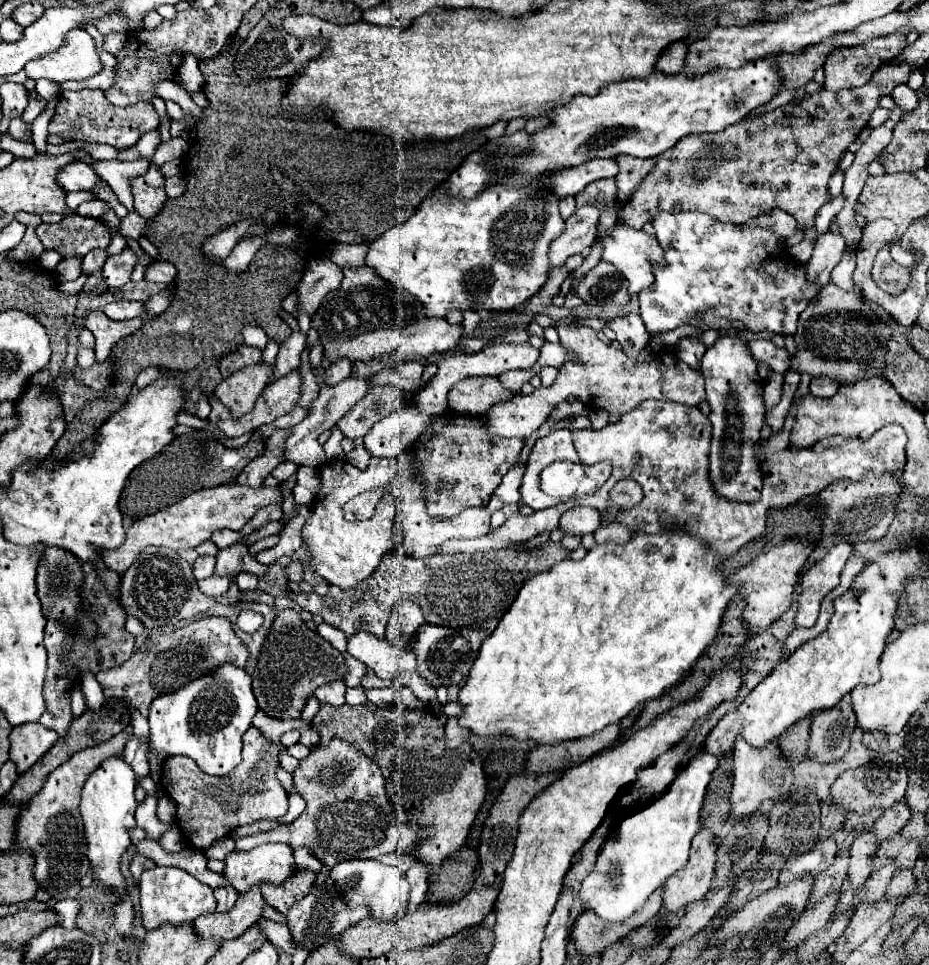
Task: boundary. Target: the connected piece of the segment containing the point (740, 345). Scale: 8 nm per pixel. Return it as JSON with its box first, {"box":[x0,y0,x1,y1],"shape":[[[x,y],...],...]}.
{"box":[700,335,764,501],"shape":[[[722,335],[706,349],[700,361],[700,373],[706,379],[706,395],[712,407],[712,447],[708,455],[712,489],[728,501],[758,501],[762,475],[754,457],[754,445],[760,439],[760,429],[764,425],[764,403],[756,361],[750,355],[748,343],[738,335]]]}

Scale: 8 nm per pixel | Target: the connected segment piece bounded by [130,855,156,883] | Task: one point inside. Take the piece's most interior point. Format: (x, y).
(138, 864)

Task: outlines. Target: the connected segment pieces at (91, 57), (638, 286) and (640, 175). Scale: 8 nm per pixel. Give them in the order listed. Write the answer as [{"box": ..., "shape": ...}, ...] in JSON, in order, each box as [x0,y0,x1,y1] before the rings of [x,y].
[{"box":[24,29,102,81],"shape":[[[74,29],[64,35],[64,43],[34,61],[24,65],[28,79],[50,79],[50,81],[68,81],[68,79],[88,79],[102,71],[96,47],[92,37],[84,29]]]},{"box":[602,225,664,295],"shape":[[[616,225],[612,231],[608,231],[606,237],[602,239],[602,247],[604,247],[602,261],[608,261],[616,269],[620,269],[620,273],[630,283],[632,295],[638,295],[640,291],[648,289],[654,283],[654,265],[664,265],[664,253],[660,249],[660,245],[656,243],[656,237],[652,237],[644,231],[626,227],[626,225]]]},{"box":[616,155,656,207],"shape":[[[618,155],[616,163],[620,167],[620,173],[616,175],[618,183],[618,205],[622,207],[628,197],[634,193],[638,183],[654,169],[656,161],[654,159],[638,159],[630,155]]]}]

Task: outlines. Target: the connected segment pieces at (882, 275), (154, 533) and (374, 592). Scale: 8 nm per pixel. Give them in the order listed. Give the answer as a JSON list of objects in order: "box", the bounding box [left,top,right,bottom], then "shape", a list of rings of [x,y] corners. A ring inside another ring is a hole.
[{"box":[872,247,910,295],"shape":[[[884,247],[876,255],[874,267],[872,267],[872,277],[880,289],[886,289],[892,295],[900,295],[908,287],[908,273],[910,269],[900,267],[892,257],[890,257],[890,247]]]},{"box":[104,483,282,573],"shape":[[[232,483],[232,485],[220,485],[220,487],[196,491],[154,515],[134,521],[128,529],[124,545],[116,551],[104,551],[104,563],[112,567],[114,571],[124,573],[148,545],[170,547],[174,551],[194,549],[206,539],[210,539],[210,535],[216,529],[224,527],[224,529],[238,531],[252,519],[252,515],[258,509],[272,503],[280,503],[280,501],[282,501],[282,493],[278,487],[248,487],[248,485],[242,487],[238,483]]]},{"box":[294,543,568,639],"shape":[[[544,543],[542,551],[516,549],[510,545],[508,549],[474,553],[468,557],[458,553],[432,555],[428,559],[406,559],[406,555],[390,551],[382,557],[378,569],[364,583],[360,583],[360,587],[352,591],[330,587],[328,595],[324,597],[316,593],[300,593],[294,599],[302,609],[322,615],[328,625],[344,631],[346,635],[370,631],[382,639],[390,617],[390,607],[402,599],[414,599],[424,613],[430,611],[432,625],[472,627],[492,633],[504,613],[510,609],[528,575],[532,577],[536,573],[548,571],[554,563],[566,557],[568,551],[562,549],[560,543]],[[414,581],[418,581],[418,585]]]}]

